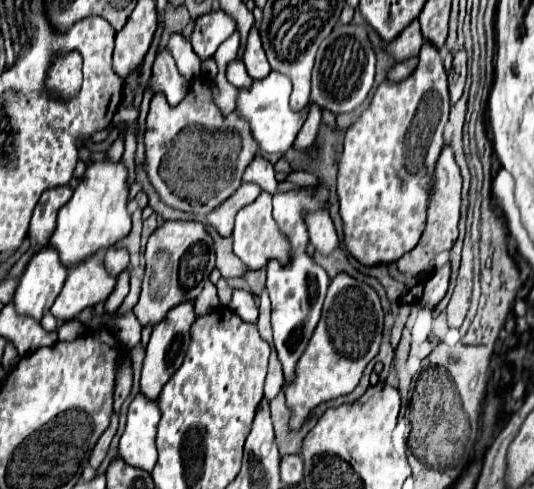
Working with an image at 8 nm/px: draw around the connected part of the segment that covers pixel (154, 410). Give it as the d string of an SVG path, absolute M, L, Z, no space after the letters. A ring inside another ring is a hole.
M142 392L130 402L126 430L120 438L118 454L140 468L152 472L156 464L156 426L160 422L158 400L146 398Z

